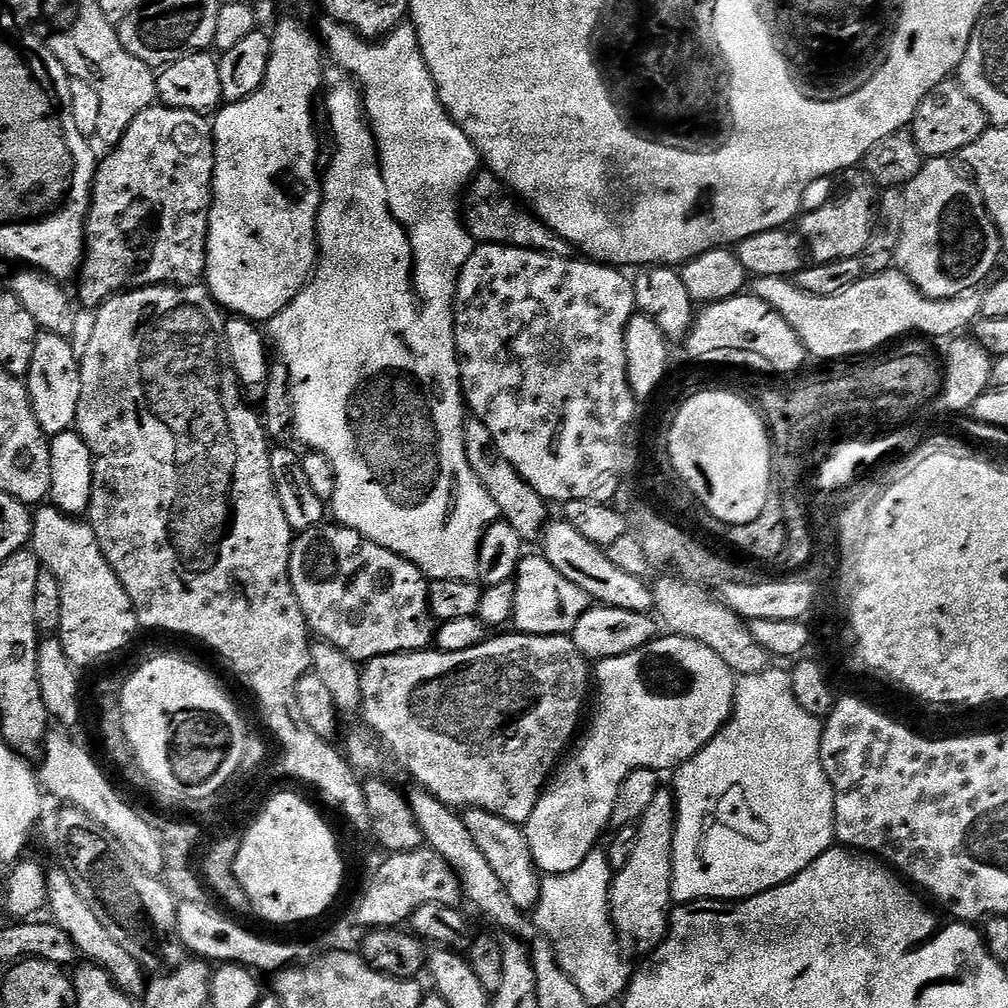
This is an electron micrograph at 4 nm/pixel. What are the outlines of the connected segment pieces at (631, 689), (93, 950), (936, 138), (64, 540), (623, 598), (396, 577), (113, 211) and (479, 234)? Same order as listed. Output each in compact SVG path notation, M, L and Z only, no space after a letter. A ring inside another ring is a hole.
M671 634L661 635L630 654L622 654L599 661L594 668L594 704L596 700L596 709L592 712L592 721L589 724L587 721L586 731L579 737L579 740L581 739L580 745L578 745L578 740L567 759L557 767L544 791L540 793L538 806L534 806L534 814L530 814L527 824L523 825L523 830L528 835L528 841L530 842L530 850L534 854L534 862L541 873L549 876L566 875L575 867L582 865L583 859L600 844L600 835L603 834L604 827L607 829L611 825L618 790L622 786L622 782L626 782L630 773L639 768L655 768L657 770L669 768L669 770L675 770L690 758L694 758L694 754L702 751L717 736L720 729L728 723L728 718L732 715L732 703L736 701L736 681L737 677L730 670L730 666L726 666L726 662L722 662L722 658L718 658L718 654L714 654L714 650L710 650L693 640L687 640L684 636L673 636Z
M57 868L57 870L49 869L47 873L48 903L46 906L52 914L53 923L56 923L71 938L77 951L87 961L102 966L102 970L106 974L110 974L110 978L114 978L114 982L127 996L133 998L143 997L146 987L145 969L141 968L140 963L131 958L130 954L126 953L126 950L123 950L118 942L114 942L110 934L107 933L106 928L95 917L94 912L90 910L86 902L83 902L82 896L78 894L74 884L70 881L67 871L63 868Z
M949 78L938 82L926 98L918 106L910 125L910 131L918 150L925 158L952 158L955 157L970 142L978 142L982 134L990 127L988 115L966 94L966 90L960 85L959 79Z
M55 506L37 507L32 513L30 548L36 553L46 571L54 574L54 578L58 578L58 586L62 586L62 622L58 638L62 642L62 650L66 650L69 662L73 666L96 664L99 660L122 651L131 642L132 635L138 632L136 612L122 582L114 574L110 562L106 562L92 525L83 519L67 516Z
M567 522L549 523L542 533L542 555L562 574L562 578L570 578L574 586L586 590L586 594L597 605L618 610L630 610L631 612L651 613L654 608L652 588L647 579L639 580L634 574L626 574L620 567L610 562L605 549L594 546L574 530Z
M325 522L299 533L292 542L288 573L309 633L323 643L334 645L354 661L367 662L398 652L422 652L433 643L434 621L428 609L429 581L424 573L405 556L378 546L352 528L345 528L339 522Z
M153 106L142 110L134 122L130 122L130 130L122 136L120 141L111 149L108 157L99 161L96 169L96 177L92 183L92 201L88 207L88 222L84 225L84 258L78 269L78 281L80 280L80 300L83 307L97 309L105 300L108 300L118 292L133 288L147 288L149 284L198 284L204 280L206 270L206 242L208 241L208 215L212 209L212 180L214 178L214 166L216 165L216 147L212 141L212 124L207 115L191 112L190 110L178 110L177 108L165 108Z
M487 170L477 171L474 179L464 189L462 219L464 227L477 245L507 244L514 248L532 248L535 252L545 252L551 256L571 257L574 252L572 245L554 234L554 230L547 228L531 208L517 203L513 193L506 190L493 172Z

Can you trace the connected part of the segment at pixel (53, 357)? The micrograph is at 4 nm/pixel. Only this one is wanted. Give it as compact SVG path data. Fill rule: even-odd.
M40 332L34 342L34 359L26 377L32 409L42 426L45 436L51 438L69 431L78 414L78 394L82 394L80 358L72 349L71 339L53 332Z

